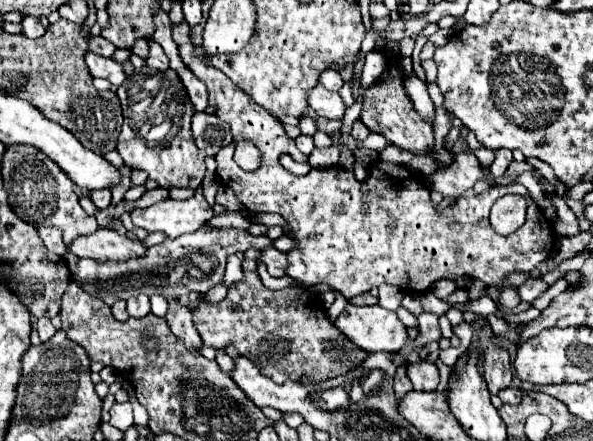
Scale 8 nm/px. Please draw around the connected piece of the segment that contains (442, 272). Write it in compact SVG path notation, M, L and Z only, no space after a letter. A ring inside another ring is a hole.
M187 22L173 26L173 38L179 46L179 54L181 54L183 62L189 66L189 70L201 82L205 82L205 86L209 90L209 104L219 106L217 116L231 126L233 140L235 142L251 140L263 152L263 166L257 172L245 172L233 160L235 144L223 148L215 156L215 160L219 164L217 176L221 178L221 182L225 186L235 190L237 198L247 206L247 210L273 212L273 214L281 214L285 218L285 222L289 224L289 230L293 232L291 238L297 240L293 250L287 252L289 266L287 266L285 274L289 278L299 280L307 286L327 282L333 288L337 288L345 298L353 298L353 296L359 296L363 292L369 292L373 286L379 286L383 282L391 284L391 286L399 286L403 290L407 290L409 282L411 282L411 292L423 294L425 290L431 288L433 282L437 282L441 278L457 280L459 276L467 276L473 280L481 280L485 286L501 286L503 290L499 292L499 300L501 300L503 308L513 310L521 304L517 288L507 282L507 274L509 272L531 272L539 262L549 258L549 254L555 248L553 224L535 206L535 202L531 200L529 190L525 186L521 186L521 184L501 186L501 188L495 186L495 188L489 188L481 194L467 190L454 205L448 206L443 212L437 212L435 204L429 198L429 190L423 186L423 182L407 166L401 166L401 164L397 166L391 162L375 160L371 166L369 178L363 182L355 180L355 174L351 170L345 170L339 166L337 168L312 169L303 178L297 178L279 164L279 156L283 152L289 152L293 158L301 158L299 156L301 152L295 146L295 140L285 134L279 118L273 118L273 114L261 110L261 106L257 106L257 102L253 102L239 86L233 86L233 82L229 82L229 78L225 74L221 74L221 70L209 66L209 62L205 62L201 58L197 58L193 54L193 42L189 38L191 36L189 30L191 28L187 26ZM509 192L525 194L527 204L529 204L527 206L527 220L517 232L513 232L509 236L499 236L489 224L489 210L491 210L491 204L499 196L509 194Z

